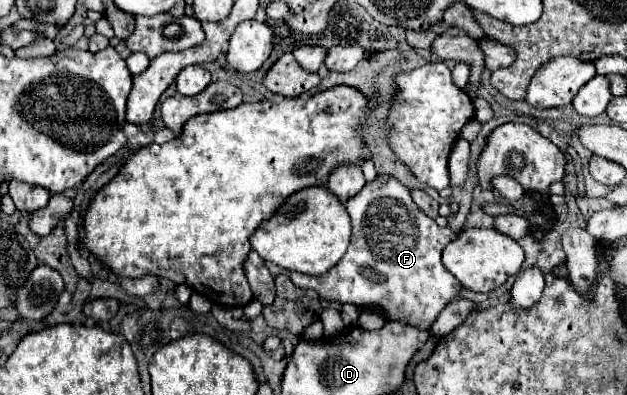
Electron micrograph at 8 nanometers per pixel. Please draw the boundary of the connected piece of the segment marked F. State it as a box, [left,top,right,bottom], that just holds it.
[291,175,461,329]

